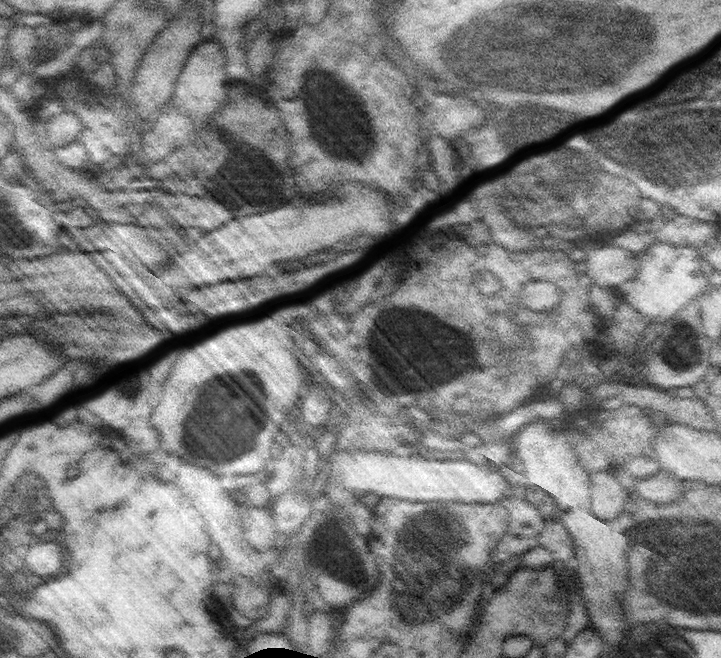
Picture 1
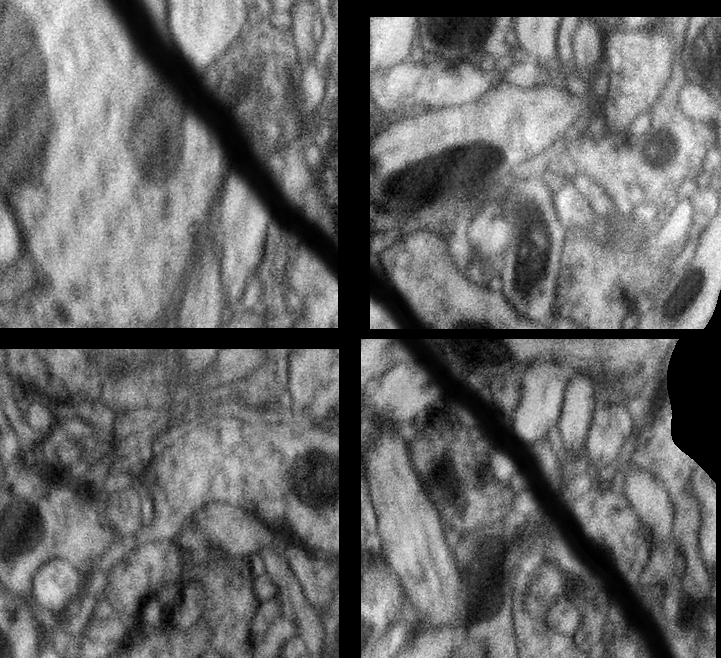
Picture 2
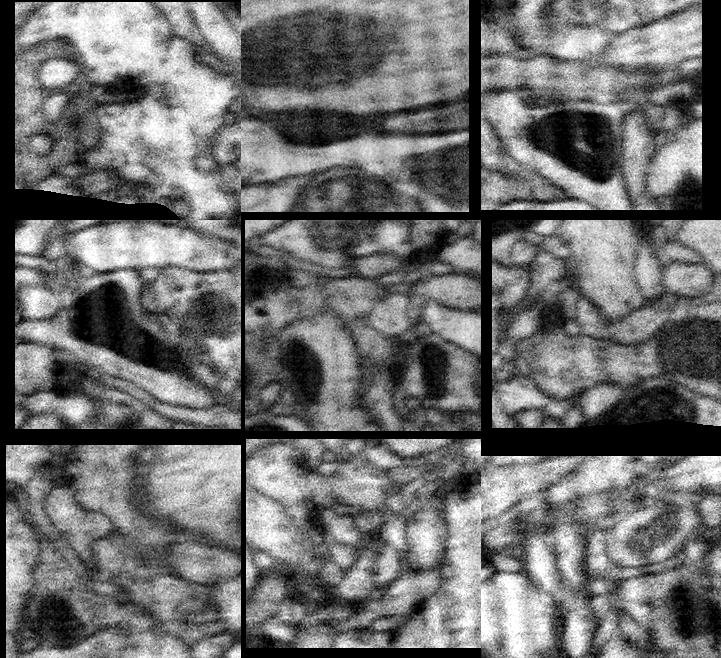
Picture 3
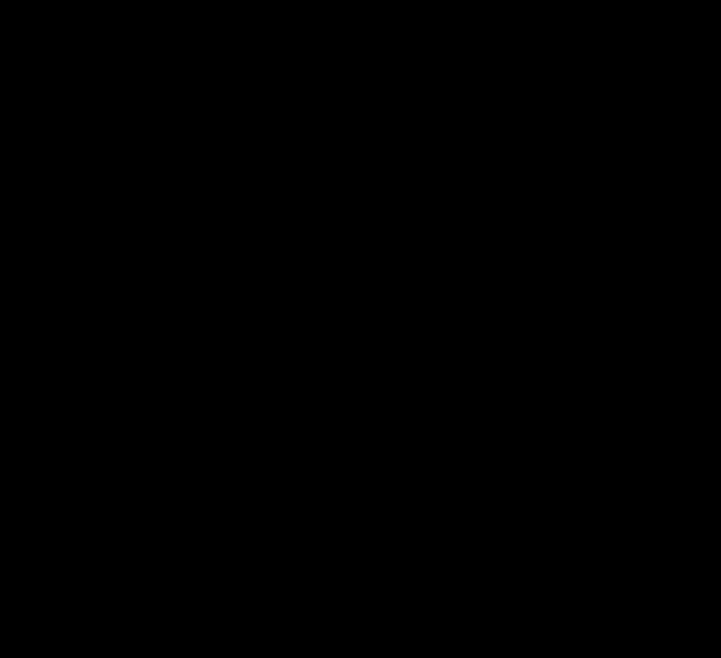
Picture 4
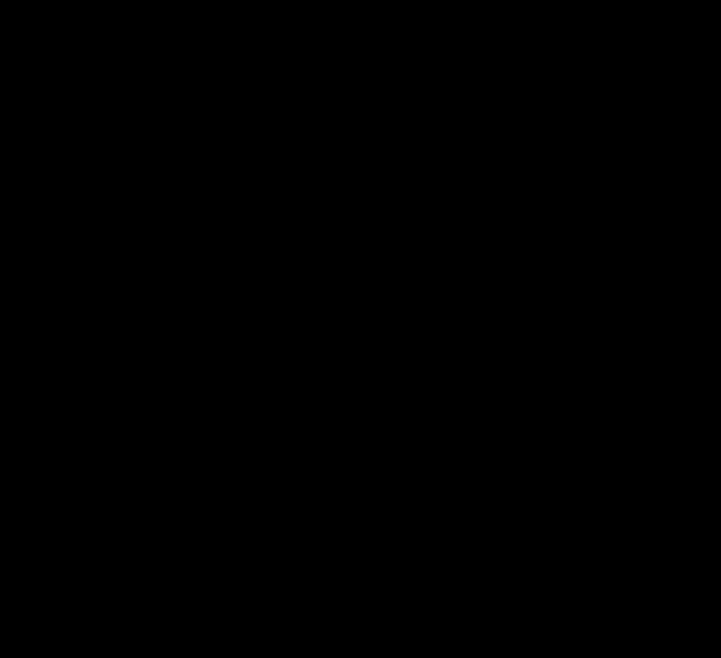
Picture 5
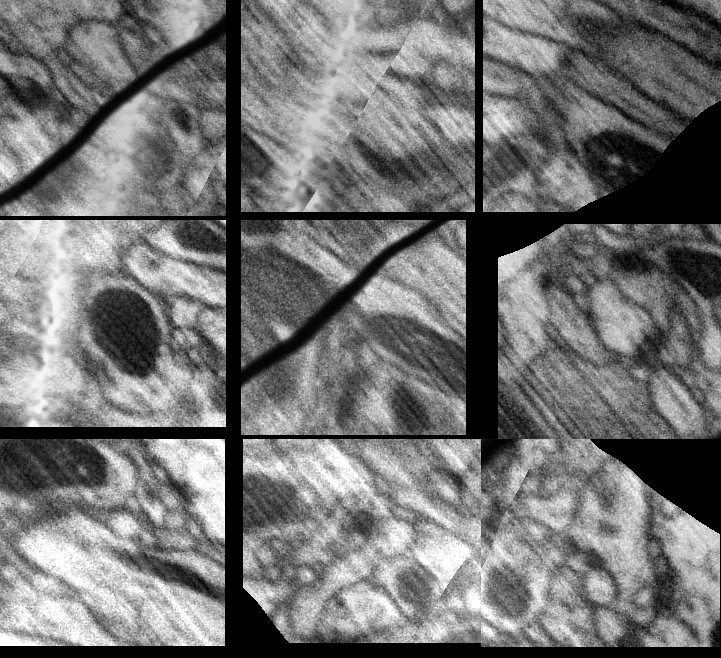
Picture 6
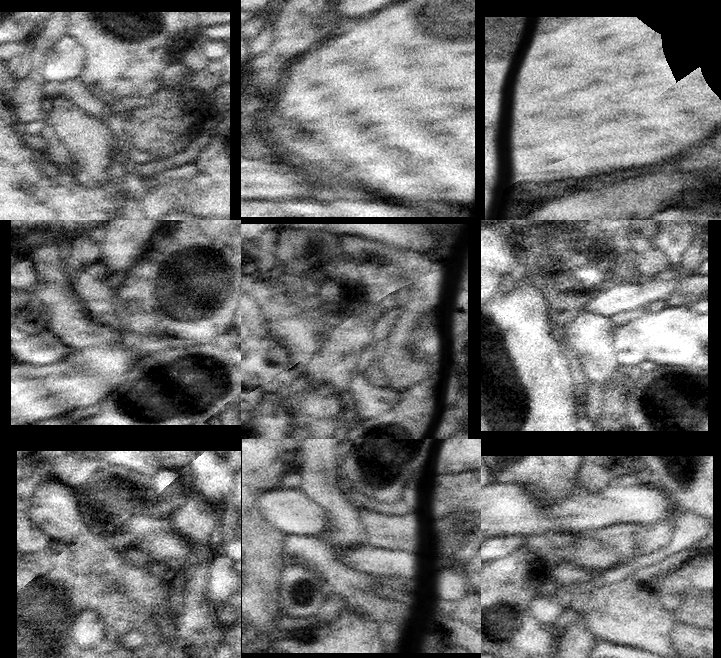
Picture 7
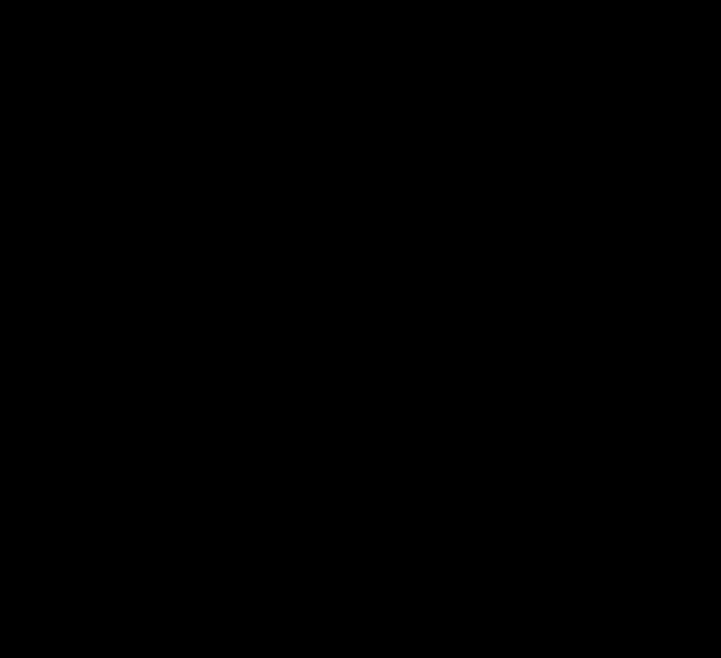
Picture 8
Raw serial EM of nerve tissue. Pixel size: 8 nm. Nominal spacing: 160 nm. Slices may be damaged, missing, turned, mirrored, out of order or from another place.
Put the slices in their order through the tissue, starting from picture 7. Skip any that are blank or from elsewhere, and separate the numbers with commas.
7, 2, 3, 1, 6

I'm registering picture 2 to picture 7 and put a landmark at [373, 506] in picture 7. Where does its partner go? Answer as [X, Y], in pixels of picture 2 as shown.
[529, 354]

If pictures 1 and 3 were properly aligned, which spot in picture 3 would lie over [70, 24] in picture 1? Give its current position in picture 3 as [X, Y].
[352, 452]

